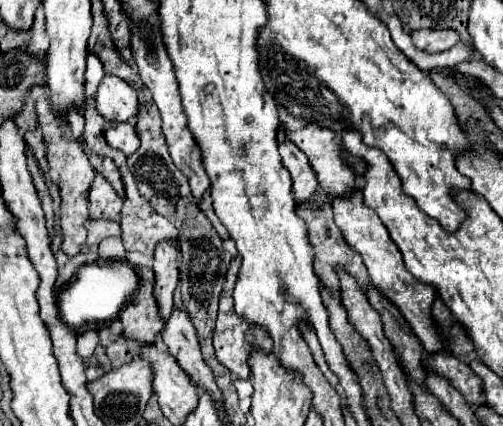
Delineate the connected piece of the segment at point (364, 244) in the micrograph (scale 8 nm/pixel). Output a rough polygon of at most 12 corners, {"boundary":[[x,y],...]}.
{"boundary":[[361,189],[331,195],[345,243],[373,287],[397,305],[427,353],[441,351],[435,299],[401,251]]}

